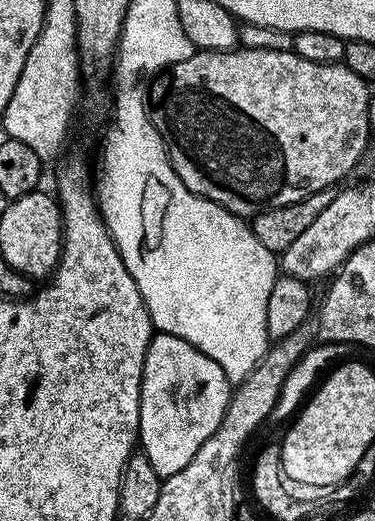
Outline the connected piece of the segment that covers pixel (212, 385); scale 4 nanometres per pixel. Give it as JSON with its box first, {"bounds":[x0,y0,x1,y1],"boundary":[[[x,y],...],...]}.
{"bounds":[140,333,233,476],"boundary":[[[153,333],[146,348],[140,385],[140,433],[142,453],[154,464],[154,472],[167,476],[186,468],[194,452],[214,436],[232,398],[233,383],[210,356],[178,336]]]}

